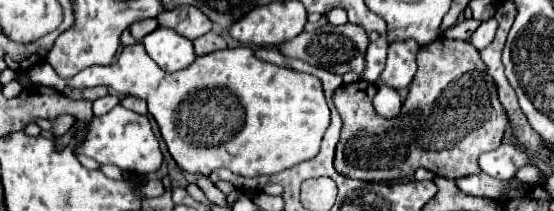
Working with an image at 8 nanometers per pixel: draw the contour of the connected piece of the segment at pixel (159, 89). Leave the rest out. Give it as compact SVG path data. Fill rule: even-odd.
M142 43L124 47L122 55L118 57L118 63L106 65L106 67L102 65L88 67L72 79L59 78L52 66L43 62L46 61L28 70L33 85L55 88L60 92L65 86L88 89L88 87L106 85L119 95L134 95L134 97L146 99L148 111L156 119L172 159L178 163L180 169L196 175L210 175L218 167L226 167L232 173L242 177L280 173L306 159L312 159L318 153L320 141L330 125L330 109L326 105L324 89L318 77L260 61L258 57L254 57L254 51L250 47L224 49L224 51L214 51L214 53L196 57L190 67L174 73L160 69L148 57ZM234 125L240 125L236 133L234 133Z

